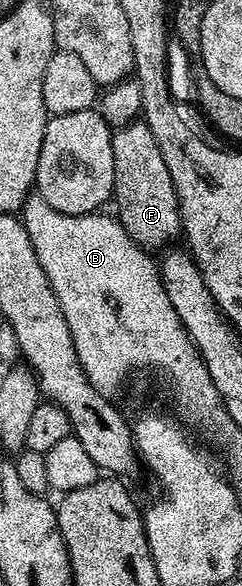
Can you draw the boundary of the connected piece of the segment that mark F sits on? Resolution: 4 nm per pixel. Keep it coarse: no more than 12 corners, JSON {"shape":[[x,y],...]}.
{"shape":[[143,121],[115,128],[119,221],[149,253],[182,231],[178,193]]}

